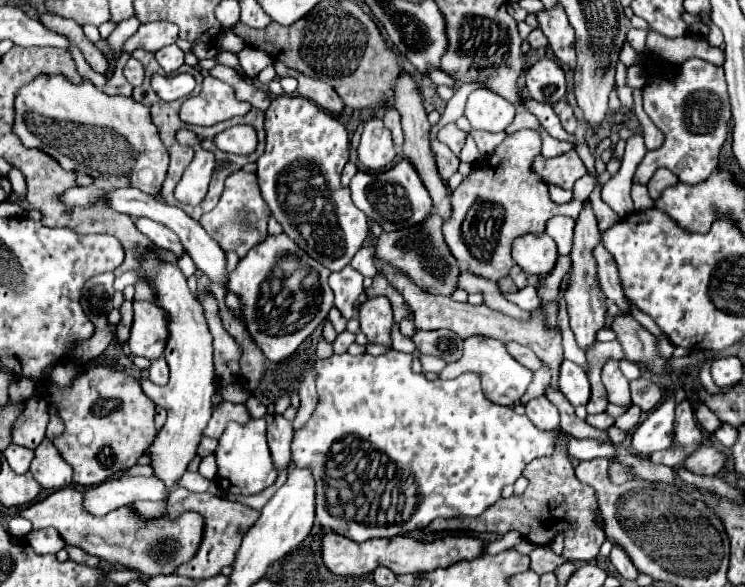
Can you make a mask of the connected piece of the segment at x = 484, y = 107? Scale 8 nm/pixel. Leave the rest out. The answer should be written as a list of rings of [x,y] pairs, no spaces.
[[[477,88],[469,94],[465,118],[473,130],[501,132],[515,116],[515,106],[487,88]]]

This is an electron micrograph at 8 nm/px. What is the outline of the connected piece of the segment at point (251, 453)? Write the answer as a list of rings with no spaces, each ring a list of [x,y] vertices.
[[[265,418],[253,420],[249,424],[229,422],[223,436],[217,440],[215,450],[217,460],[217,484],[229,494],[253,496],[273,486],[277,480],[277,470],[273,468],[273,458],[269,456],[269,446],[265,440]]]

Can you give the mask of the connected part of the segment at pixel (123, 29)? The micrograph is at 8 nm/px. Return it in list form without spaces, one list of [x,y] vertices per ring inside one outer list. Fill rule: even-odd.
[[[131,16],[129,20],[123,20],[123,22],[117,24],[117,28],[115,28],[115,30],[111,32],[111,36],[109,36],[109,46],[111,46],[111,50],[113,50],[115,56],[121,56],[121,46],[123,46],[123,42],[125,42],[139,26],[140,22],[135,16]]]

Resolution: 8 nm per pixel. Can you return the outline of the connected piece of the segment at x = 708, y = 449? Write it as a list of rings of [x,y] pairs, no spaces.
[[[707,444],[697,448],[685,460],[685,468],[689,468],[691,472],[697,472],[701,476],[715,476],[725,464],[727,464],[727,454],[713,446],[707,446]]]

